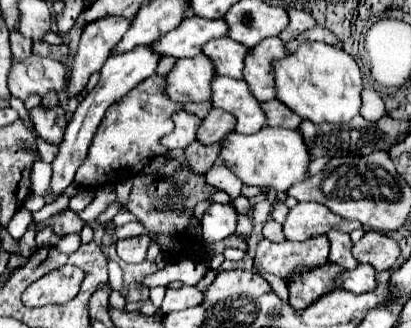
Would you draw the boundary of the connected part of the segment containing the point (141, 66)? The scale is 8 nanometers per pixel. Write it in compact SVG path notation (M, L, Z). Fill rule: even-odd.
M149 46L147 48L135 48L133 52L125 52L121 56L109 56L109 60L105 62L105 66L101 68L99 72L99 84L83 98L83 102L77 106L73 118L69 120L67 124L67 130L65 130L65 138L59 146L59 154L57 158L51 162L51 168L53 168L53 176L51 176L51 184L49 184L49 192L55 194L55 196L61 196L65 192L65 188L73 182L75 178L75 172L77 168L81 166L81 162L85 160L87 156L87 148L93 140L93 134L97 130L97 126L101 124L103 120L103 114L105 110L121 100L133 86L137 86L141 80L149 78L155 74L155 68L159 64L159 58Z

